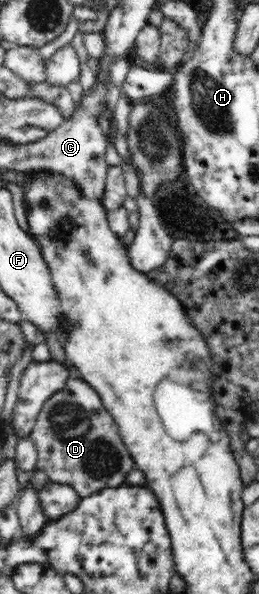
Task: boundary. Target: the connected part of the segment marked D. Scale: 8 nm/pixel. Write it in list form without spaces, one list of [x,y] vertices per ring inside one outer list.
[[[77,376],[70,378],[62,390],[45,402],[30,438],[38,453],[35,469],[44,470],[52,482],[72,485],[80,498],[104,487],[126,484],[127,472],[135,468],[122,444],[118,425],[103,408],[99,394]]]

